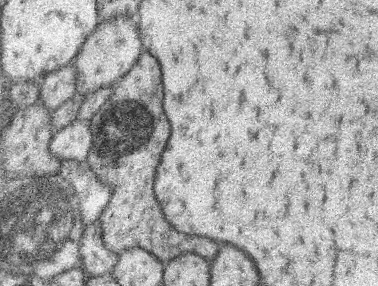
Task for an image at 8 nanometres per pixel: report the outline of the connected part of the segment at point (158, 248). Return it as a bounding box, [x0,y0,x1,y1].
[88,50,220,264]

